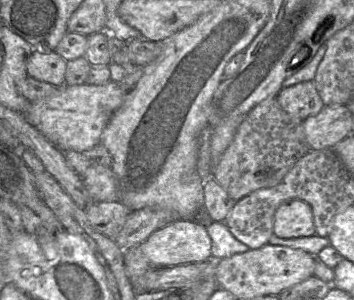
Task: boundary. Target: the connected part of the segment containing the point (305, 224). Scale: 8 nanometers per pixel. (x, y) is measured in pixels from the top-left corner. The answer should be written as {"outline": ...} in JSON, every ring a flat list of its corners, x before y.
{"outline":[[299,199,284,201,275,212,273,233,283,239,315,235,311,206]]}

